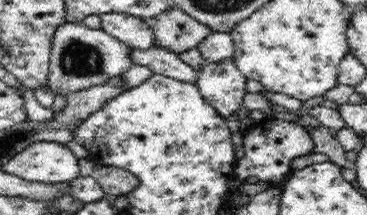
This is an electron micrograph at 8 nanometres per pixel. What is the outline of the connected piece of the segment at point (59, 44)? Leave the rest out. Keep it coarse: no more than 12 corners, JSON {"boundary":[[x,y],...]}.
{"boundary":[[61,24],[48,84],[56,95],[123,75],[127,44],[100,29]]}

